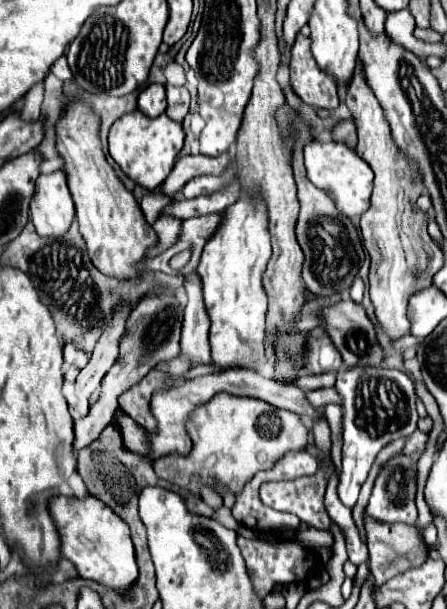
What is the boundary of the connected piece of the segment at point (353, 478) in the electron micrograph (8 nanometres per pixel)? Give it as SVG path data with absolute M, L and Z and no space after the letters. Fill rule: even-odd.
M350 368L338 372L336 388L342 396L342 422L344 422L344 446L342 446L342 474L338 484L338 498L344 506L354 508L360 486L364 484L376 454L392 440L410 436L416 430L416 392L410 376L400 370L388 368Z

